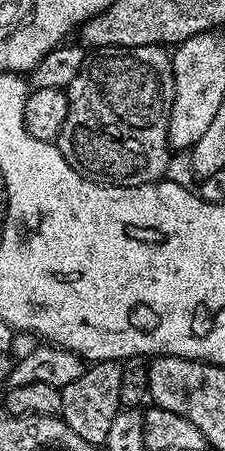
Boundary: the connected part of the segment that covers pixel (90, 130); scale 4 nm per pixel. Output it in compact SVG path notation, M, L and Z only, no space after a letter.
M158 44L149 46L137 46L136 48L101 48L94 53L95 56L84 63L83 69L69 82L65 89L67 94L67 113L65 122L59 131L57 146L61 150L63 157L72 164L84 176L105 184L116 184L118 188L132 188L142 184L153 184L156 180L162 180L168 175L167 163L171 160L173 149L167 143L167 131L169 130L169 118L171 117L171 107L175 97L175 78L173 76L173 66L171 65L171 52L166 47Z

